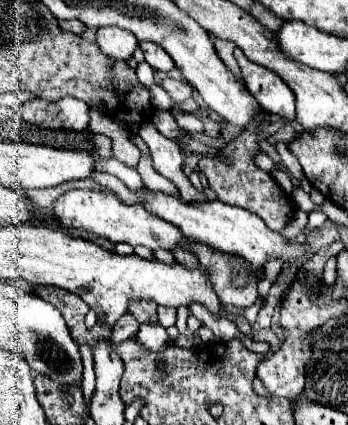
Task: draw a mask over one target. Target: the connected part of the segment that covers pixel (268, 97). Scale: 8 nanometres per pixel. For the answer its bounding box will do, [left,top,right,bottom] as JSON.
[235,49,295,121]

